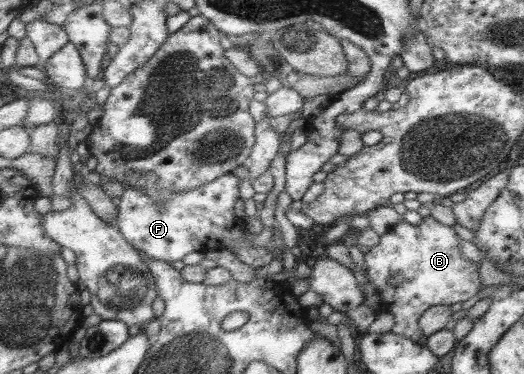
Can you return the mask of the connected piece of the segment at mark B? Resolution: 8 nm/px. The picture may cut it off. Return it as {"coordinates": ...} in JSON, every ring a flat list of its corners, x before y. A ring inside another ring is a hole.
{"coordinates":[[432,216,422,218,415,225,402,219,378,240,377,245,363,254,363,265,369,283,378,291,380,310,393,316,391,332,417,343,422,334,418,319,428,307,461,303,480,291,479,263,463,258,459,246,462,239,451,226,437,222],[393,274,402,276,399,286,389,285,389,277]]}

